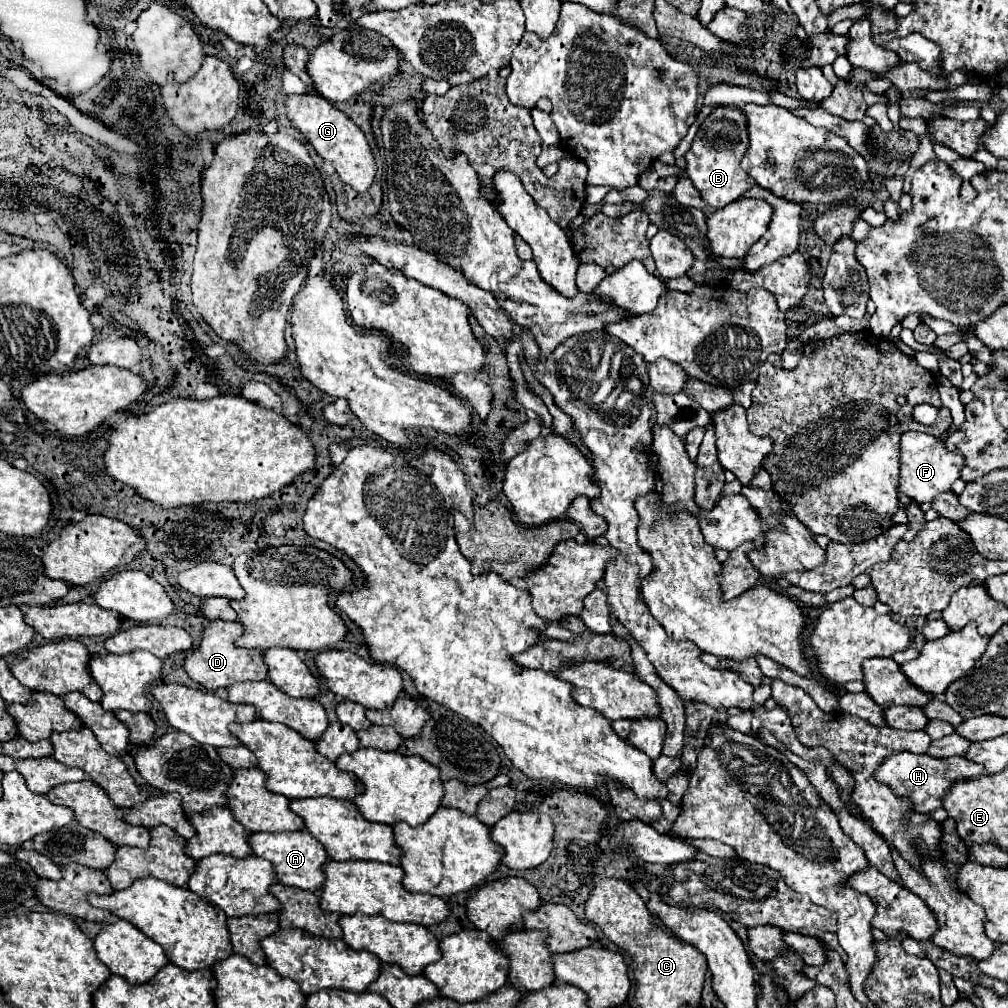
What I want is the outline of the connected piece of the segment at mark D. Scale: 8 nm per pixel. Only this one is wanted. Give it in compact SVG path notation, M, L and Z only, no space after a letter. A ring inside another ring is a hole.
M209 621L205 625L205 629L203 629L203 637L201 637L199 647L185 657L183 667L185 667L187 675L195 683L203 685L209 691L217 691L217 689L229 687L229 685L239 683L239 681L261 681L261 679L267 679L267 667L263 663L263 651L233 647L233 641L239 635L241 635L241 623L237 623L237 621L233 621L233 623Z

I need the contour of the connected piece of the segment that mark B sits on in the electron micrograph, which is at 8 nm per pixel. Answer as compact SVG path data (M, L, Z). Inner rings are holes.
M719 107L699 125L691 149L685 153L687 161L685 171L693 187L699 191L701 199L709 207L723 209L725 205L741 199L743 193L755 185L755 181L745 171L741 171L741 159L747 147L749 147L747 125L745 115L741 113L739 107Z

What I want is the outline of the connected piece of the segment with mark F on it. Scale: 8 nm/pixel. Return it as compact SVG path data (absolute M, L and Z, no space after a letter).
M907 431L901 435L899 441L899 503L905 507L911 501L915 503L925 503L931 501L933 495L945 493L951 489L951 485L959 479L959 471L963 469L963 455L961 453L951 453L945 449L943 441L927 435L927 433L917 433L917 431Z

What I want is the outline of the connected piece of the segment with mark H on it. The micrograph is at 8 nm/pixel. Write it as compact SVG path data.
M897 753L883 759L879 769L875 771L875 779L879 783L885 783L891 787L891 791L897 797L909 797L913 803L913 811L927 813L941 807L943 793L959 779L973 779L983 775L985 769L979 767L979 763L973 763L965 757L947 757L947 759L935 759L931 755L915 755L915 753Z

